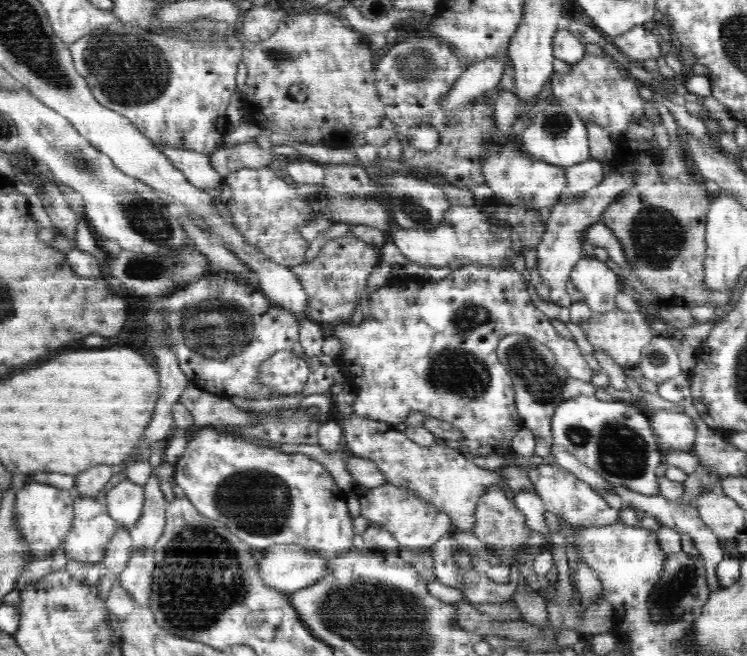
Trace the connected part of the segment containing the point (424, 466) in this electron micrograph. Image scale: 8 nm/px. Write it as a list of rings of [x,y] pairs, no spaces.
[[[352,414],[343,418],[340,424],[343,444],[351,456],[376,463],[378,470],[386,476],[387,484],[406,488],[422,501],[434,505],[438,512],[450,517],[454,529],[471,532],[478,500],[489,487],[496,486],[504,480],[499,474],[499,469],[491,471],[479,468],[458,449],[436,444],[422,447],[411,442],[403,432],[384,426],[379,421]]]

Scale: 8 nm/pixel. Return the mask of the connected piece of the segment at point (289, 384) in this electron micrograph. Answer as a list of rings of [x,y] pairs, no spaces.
[[[278,350],[258,366],[258,381],[280,395],[298,393],[304,388],[308,373],[308,364],[302,357]]]

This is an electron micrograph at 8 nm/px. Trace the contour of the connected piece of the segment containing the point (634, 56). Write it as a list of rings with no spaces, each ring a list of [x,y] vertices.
[[[638,26],[609,40],[626,58],[640,64],[646,59],[656,60],[660,56],[660,46],[656,41],[655,32]]]

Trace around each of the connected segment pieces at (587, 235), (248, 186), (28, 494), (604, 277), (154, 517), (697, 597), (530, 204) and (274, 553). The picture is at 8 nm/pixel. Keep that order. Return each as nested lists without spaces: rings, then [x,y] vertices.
[[[601,221],[592,224],[588,230],[583,232],[581,242],[604,248],[608,252],[610,260],[619,264],[625,272],[632,274],[632,266],[628,266],[621,244],[615,238],[614,233],[610,231],[610,228],[606,227]]]
[[[268,166],[240,168],[236,172],[230,172],[225,177],[225,183],[230,187],[230,202],[226,205],[231,216],[220,211],[218,213],[270,261],[285,267],[304,264],[309,244],[296,230],[310,224],[310,221],[316,218],[316,212],[308,204],[308,200],[304,200],[303,196],[296,193],[299,185],[286,183]]]
[[[28,483],[18,492],[14,506],[14,521],[24,539],[28,539],[31,562],[44,560],[54,554],[65,541],[74,522],[73,506],[79,499],[75,490],[60,490],[43,483]]]
[[[583,256],[571,270],[570,280],[593,312],[616,310],[618,284],[622,280],[606,263],[593,256]]]
[[[160,466],[154,468],[148,483],[144,486],[145,504],[142,514],[134,524],[133,528],[128,530],[133,540],[133,545],[155,546],[158,539],[162,536],[166,524],[166,507],[168,502],[165,500],[160,490],[160,481],[155,476],[155,472]]]
[[[684,552],[668,555],[666,564],[664,564],[664,572],[649,594],[648,606],[651,621],[654,624],[674,622],[686,612],[699,614],[711,590],[706,579],[705,564],[700,554],[696,559],[688,557]]]
[[[502,144],[501,147],[490,151],[481,160],[479,172],[482,173],[485,184],[492,189],[496,201],[537,211],[560,202],[562,191],[567,185],[565,168],[524,156],[520,153],[520,148],[508,144]]]
[[[274,546],[258,554],[258,574],[268,588],[293,593],[328,572],[328,560],[310,548]]]

